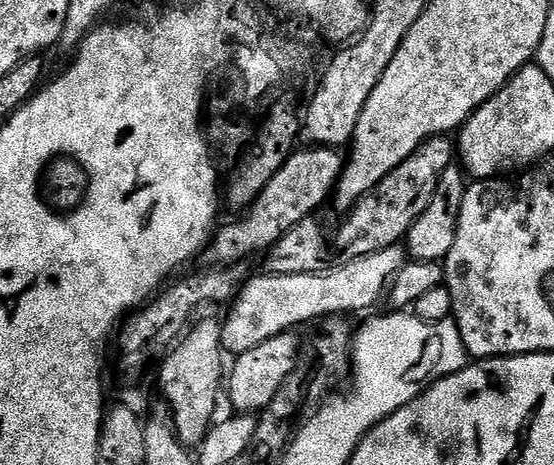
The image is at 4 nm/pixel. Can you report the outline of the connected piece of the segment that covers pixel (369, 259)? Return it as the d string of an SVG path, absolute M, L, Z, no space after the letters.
M398 243L383 251L363 255L351 263L330 269L328 273L304 273L303 275L279 275L269 273L265 277L250 276L241 286L241 292L233 298L228 310L229 318L221 325L221 344L230 355L246 353L267 339L275 339L280 333L296 330L296 325L308 321L320 322L327 317L361 313L377 300L386 296L393 283L393 276L403 268L407 249Z

